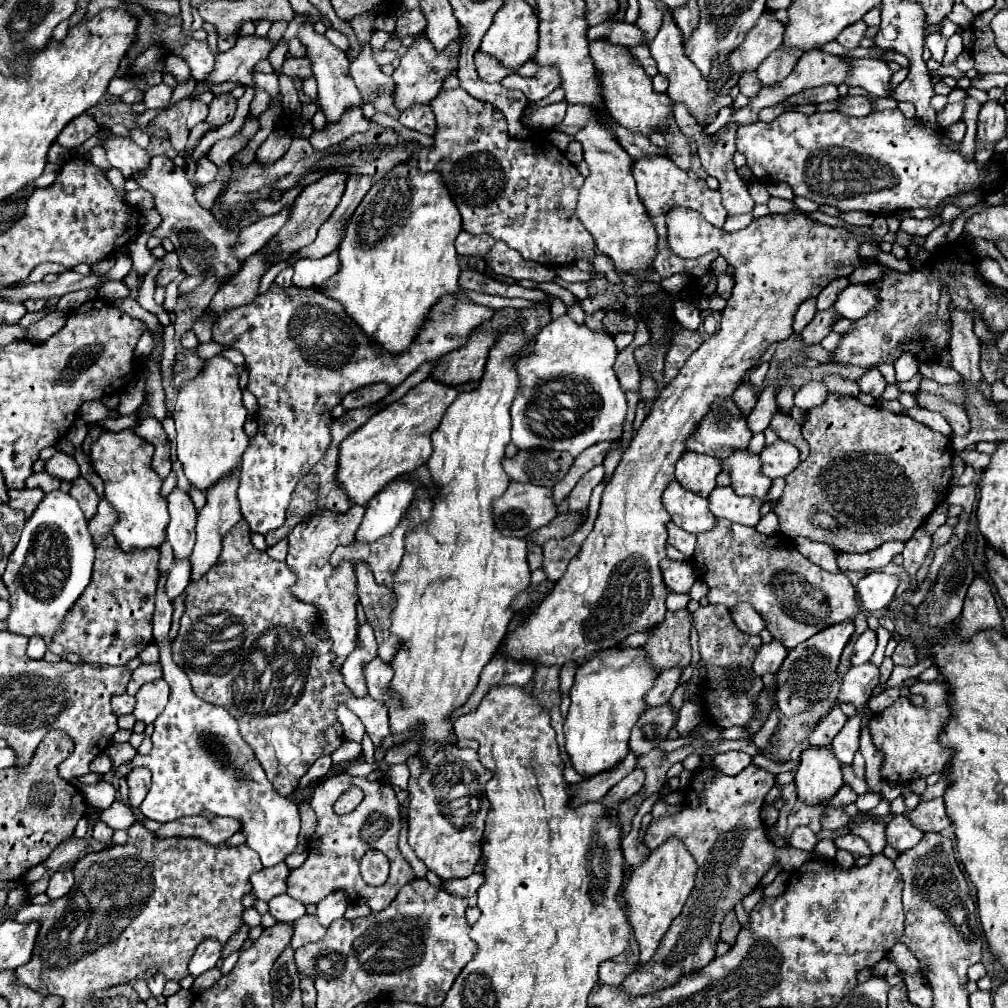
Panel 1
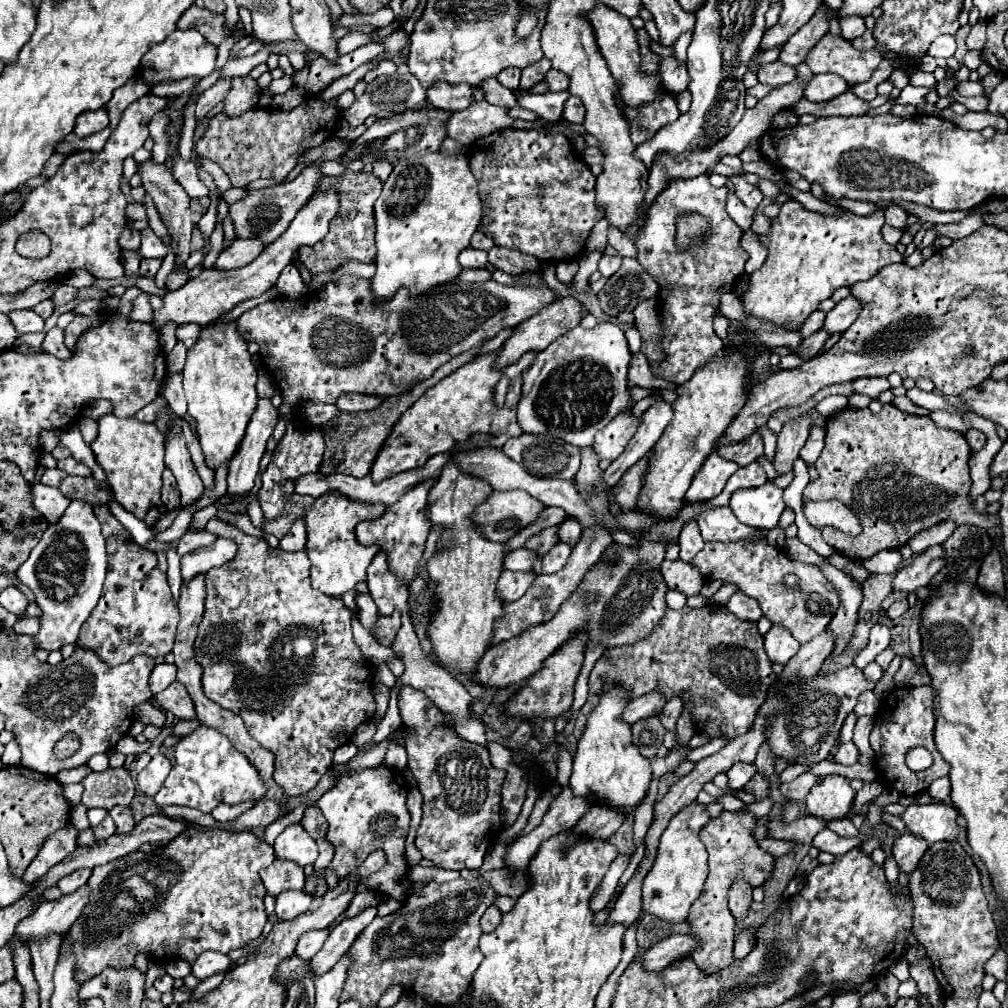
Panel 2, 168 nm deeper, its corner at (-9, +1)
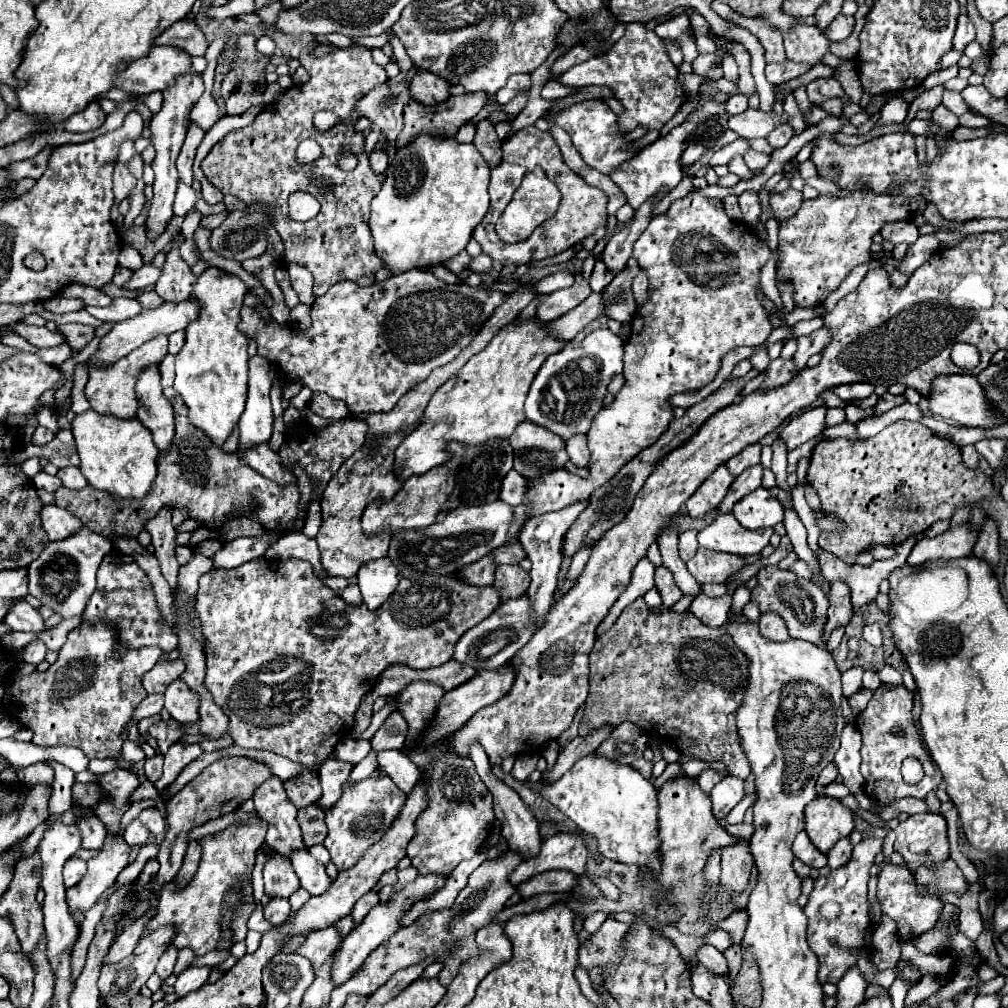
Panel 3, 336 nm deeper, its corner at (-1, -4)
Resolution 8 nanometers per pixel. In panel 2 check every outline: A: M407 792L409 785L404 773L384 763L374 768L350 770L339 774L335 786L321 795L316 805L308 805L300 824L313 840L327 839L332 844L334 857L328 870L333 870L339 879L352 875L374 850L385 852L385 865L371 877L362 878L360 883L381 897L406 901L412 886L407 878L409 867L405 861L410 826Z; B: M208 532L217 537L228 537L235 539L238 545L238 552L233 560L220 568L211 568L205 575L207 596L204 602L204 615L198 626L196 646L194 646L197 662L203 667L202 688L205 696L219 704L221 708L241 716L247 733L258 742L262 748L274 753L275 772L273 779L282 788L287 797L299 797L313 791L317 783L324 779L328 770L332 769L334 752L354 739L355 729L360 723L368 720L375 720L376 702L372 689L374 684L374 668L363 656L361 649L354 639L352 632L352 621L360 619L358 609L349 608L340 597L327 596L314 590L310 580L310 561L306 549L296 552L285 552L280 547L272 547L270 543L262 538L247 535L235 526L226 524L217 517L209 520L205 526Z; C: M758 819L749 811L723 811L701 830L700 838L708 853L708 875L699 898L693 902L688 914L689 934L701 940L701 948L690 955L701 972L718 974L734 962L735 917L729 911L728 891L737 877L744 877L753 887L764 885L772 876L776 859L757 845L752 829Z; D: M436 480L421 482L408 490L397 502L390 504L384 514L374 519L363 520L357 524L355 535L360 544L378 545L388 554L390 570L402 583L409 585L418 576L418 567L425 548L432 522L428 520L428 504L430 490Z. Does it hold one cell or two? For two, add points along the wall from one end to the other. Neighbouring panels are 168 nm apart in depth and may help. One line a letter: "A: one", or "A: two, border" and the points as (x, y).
A: two, border (315, 805), (320, 809), (327, 822), (326, 838)
B: one
C: one
D: one

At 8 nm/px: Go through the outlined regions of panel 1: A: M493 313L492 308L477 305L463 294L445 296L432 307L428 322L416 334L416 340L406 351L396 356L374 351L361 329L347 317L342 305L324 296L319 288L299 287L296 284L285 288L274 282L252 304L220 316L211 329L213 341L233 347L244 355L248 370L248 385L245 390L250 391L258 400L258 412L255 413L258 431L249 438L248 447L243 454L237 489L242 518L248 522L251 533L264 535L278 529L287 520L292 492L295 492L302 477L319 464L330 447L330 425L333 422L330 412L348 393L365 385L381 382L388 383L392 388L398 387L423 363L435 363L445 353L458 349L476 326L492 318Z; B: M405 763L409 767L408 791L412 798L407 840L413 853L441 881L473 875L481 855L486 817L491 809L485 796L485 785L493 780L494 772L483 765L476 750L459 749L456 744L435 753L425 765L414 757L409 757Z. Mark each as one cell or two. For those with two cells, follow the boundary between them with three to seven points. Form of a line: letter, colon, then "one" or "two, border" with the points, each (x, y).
A: one
B: one

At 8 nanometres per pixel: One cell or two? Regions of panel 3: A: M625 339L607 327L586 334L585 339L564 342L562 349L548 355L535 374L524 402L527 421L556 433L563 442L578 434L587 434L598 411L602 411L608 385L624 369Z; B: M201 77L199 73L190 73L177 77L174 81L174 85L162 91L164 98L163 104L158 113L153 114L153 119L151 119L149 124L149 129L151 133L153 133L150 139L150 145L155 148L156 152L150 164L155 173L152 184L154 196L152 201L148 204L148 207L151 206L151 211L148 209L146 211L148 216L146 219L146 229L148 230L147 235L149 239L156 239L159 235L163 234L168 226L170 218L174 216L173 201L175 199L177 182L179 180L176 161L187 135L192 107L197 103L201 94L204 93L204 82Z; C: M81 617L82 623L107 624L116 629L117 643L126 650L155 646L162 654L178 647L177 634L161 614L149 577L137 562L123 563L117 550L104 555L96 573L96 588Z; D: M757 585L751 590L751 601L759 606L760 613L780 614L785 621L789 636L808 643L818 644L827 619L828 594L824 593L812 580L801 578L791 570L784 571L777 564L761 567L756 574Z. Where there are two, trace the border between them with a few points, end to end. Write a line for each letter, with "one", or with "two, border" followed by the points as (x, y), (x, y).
A: one
B: one
C: one
D: one

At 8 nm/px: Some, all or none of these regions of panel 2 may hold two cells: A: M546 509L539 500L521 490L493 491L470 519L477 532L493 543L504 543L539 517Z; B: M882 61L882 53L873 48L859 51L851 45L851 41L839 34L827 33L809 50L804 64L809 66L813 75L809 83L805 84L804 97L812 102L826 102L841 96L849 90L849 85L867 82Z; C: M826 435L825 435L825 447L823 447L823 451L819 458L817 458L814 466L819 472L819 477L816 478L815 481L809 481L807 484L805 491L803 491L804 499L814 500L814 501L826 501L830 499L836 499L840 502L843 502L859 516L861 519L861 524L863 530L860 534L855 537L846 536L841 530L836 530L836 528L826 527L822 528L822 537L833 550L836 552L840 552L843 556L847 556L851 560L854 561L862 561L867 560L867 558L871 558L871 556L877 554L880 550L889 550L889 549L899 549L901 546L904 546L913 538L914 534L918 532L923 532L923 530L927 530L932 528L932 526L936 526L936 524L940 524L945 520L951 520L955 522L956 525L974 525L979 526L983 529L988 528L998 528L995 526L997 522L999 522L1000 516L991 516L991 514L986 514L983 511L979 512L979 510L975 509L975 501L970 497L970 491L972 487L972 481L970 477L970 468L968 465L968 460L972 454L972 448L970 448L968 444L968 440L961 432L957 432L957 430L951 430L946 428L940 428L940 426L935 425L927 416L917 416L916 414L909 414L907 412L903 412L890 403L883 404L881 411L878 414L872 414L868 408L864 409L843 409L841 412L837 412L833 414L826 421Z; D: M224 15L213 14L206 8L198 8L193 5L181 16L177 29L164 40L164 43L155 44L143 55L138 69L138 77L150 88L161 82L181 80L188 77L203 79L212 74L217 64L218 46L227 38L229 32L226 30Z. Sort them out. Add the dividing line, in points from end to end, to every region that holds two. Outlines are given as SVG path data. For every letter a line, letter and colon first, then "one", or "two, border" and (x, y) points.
A: one
B: two, border (814, 75), (824, 72), (837, 73), (848, 85)
C: one
D: two, border (177, 29), (194, 28), (210, 43), (217, 46)

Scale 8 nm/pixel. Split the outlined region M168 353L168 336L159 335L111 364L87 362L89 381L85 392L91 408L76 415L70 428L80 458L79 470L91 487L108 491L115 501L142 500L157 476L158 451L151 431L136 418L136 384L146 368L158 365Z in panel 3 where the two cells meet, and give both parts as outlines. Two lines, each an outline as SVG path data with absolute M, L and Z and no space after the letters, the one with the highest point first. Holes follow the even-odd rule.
M159 335L146 341L143 345L125 355L122 359L111 364L94 364L87 362L89 381L85 385L85 392L91 408L102 415L111 415L117 419L133 419L138 413L138 396L135 394L136 384L146 368L158 365L168 353L168 336Z
M93 408L76 415L70 428L80 458L79 470L91 487L108 491L115 501L142 500L157 476L158 451L151 431L137 418L117 419Z

